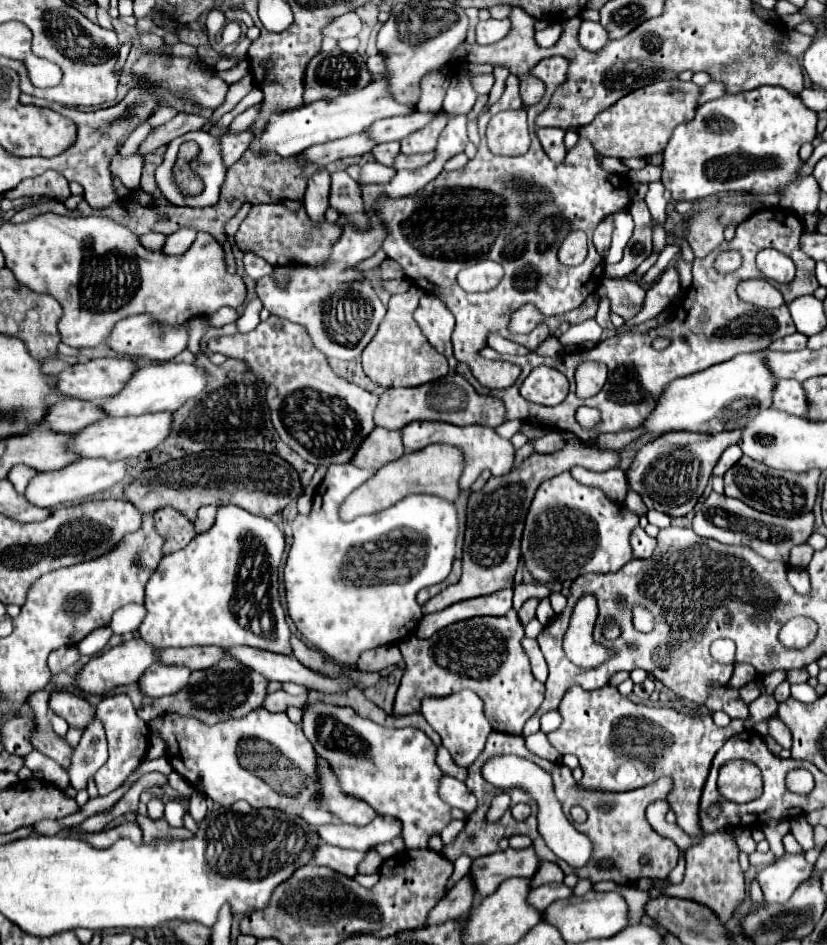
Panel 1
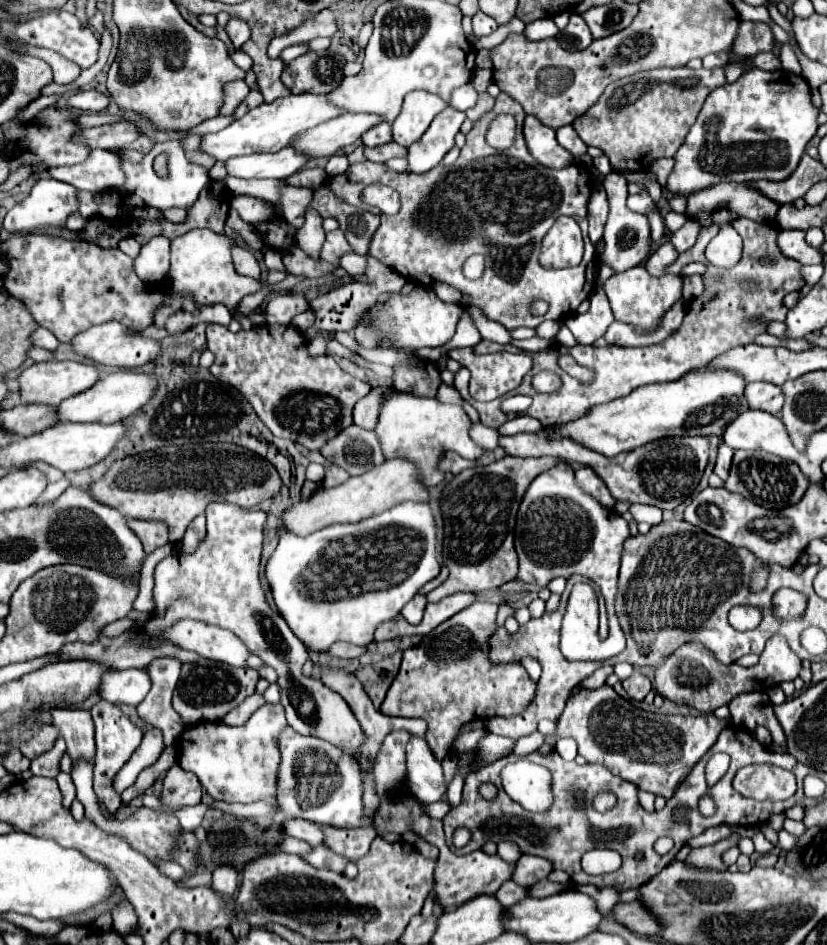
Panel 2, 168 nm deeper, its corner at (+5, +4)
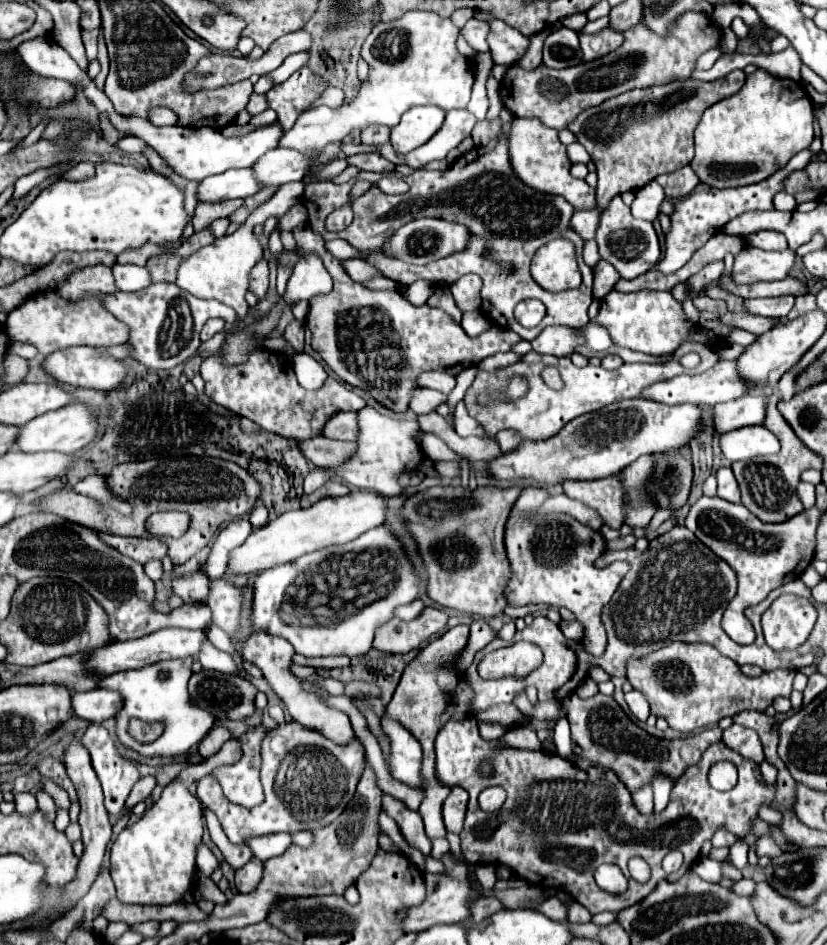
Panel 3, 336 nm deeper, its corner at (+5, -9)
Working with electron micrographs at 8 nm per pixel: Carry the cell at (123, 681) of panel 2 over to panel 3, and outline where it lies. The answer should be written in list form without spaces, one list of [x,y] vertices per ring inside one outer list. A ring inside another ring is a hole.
[[[94,688],[90,692],[72,692],[72,712],[88,722],[104,722],[118,714],[122,708],[122,696],[114,690]]]

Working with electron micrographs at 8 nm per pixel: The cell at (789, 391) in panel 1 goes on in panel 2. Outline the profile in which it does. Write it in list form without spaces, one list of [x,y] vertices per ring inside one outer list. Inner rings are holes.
[[[748,383],[744,389],[744,399],[748,409],[760,409],[766,413],[778,413],[782,409],[782,391],[772,383]]]

